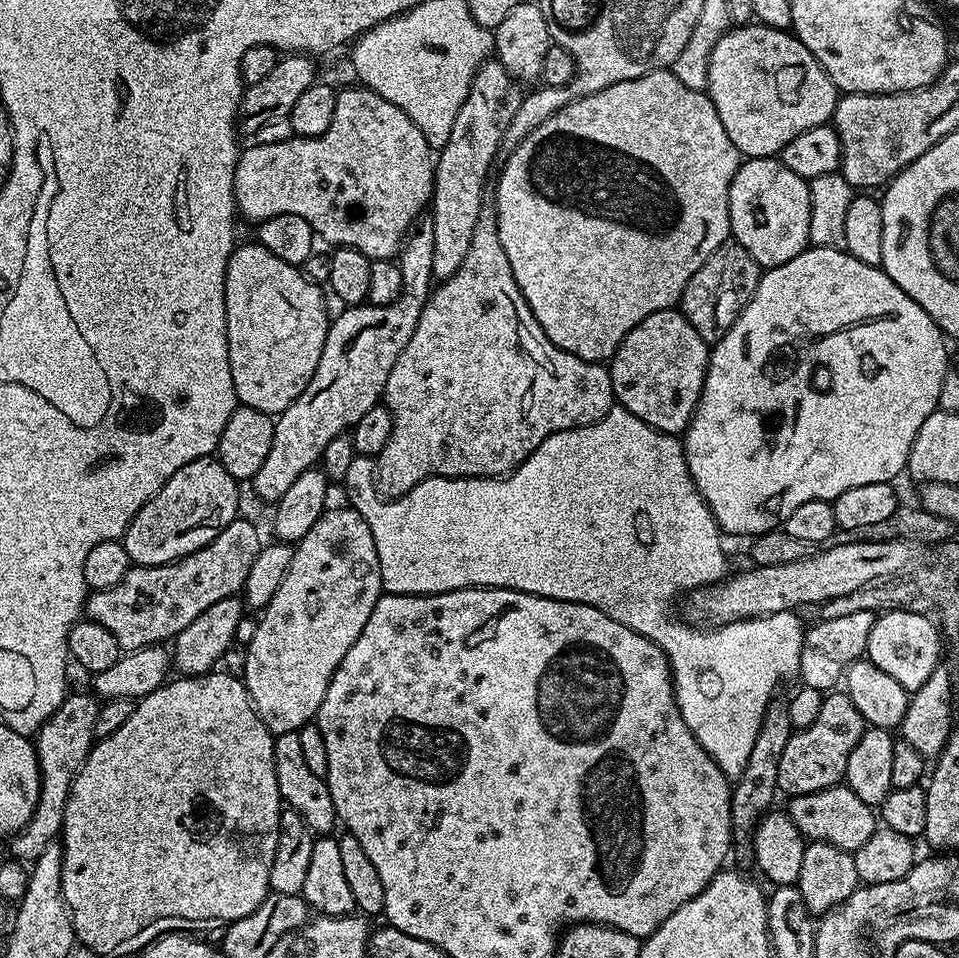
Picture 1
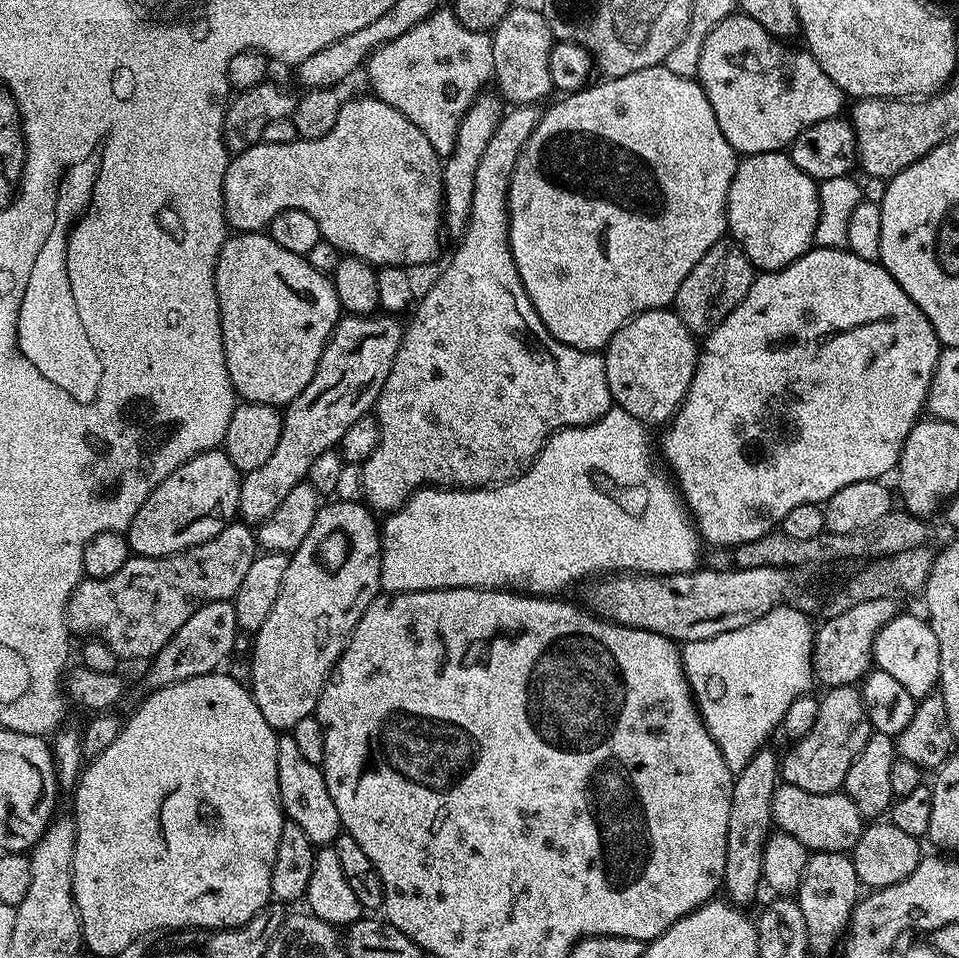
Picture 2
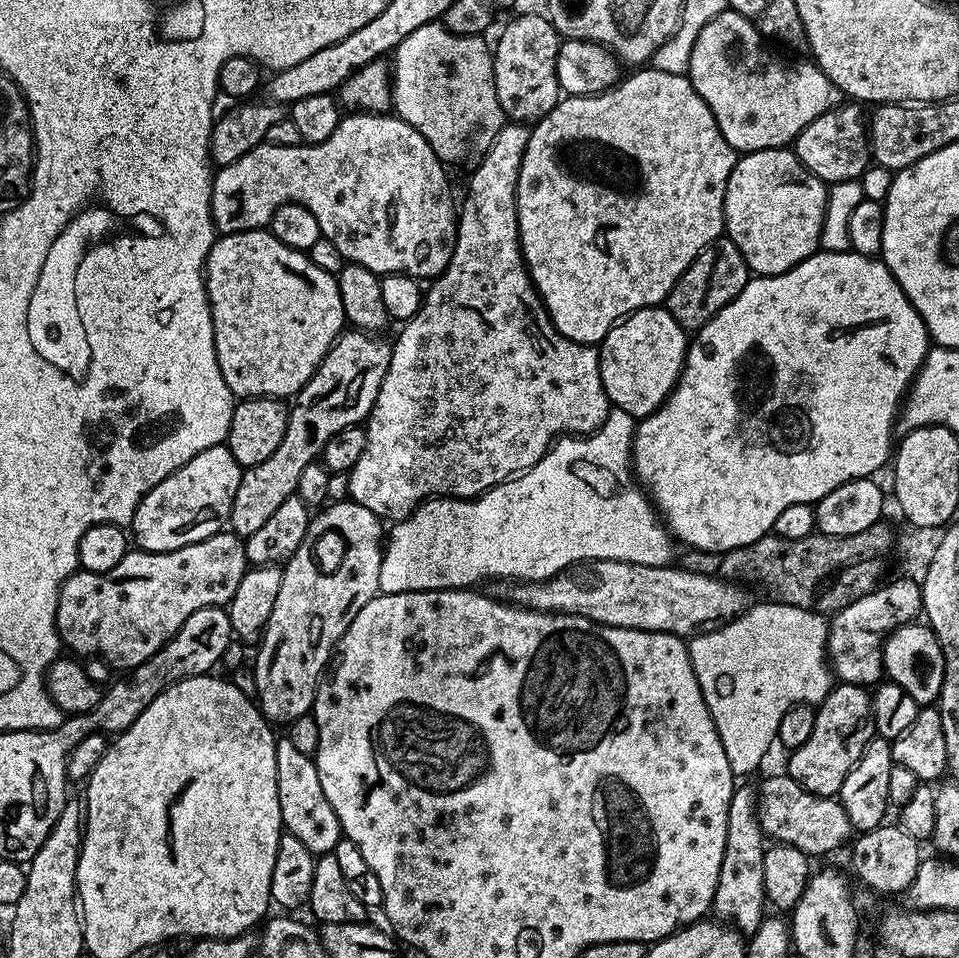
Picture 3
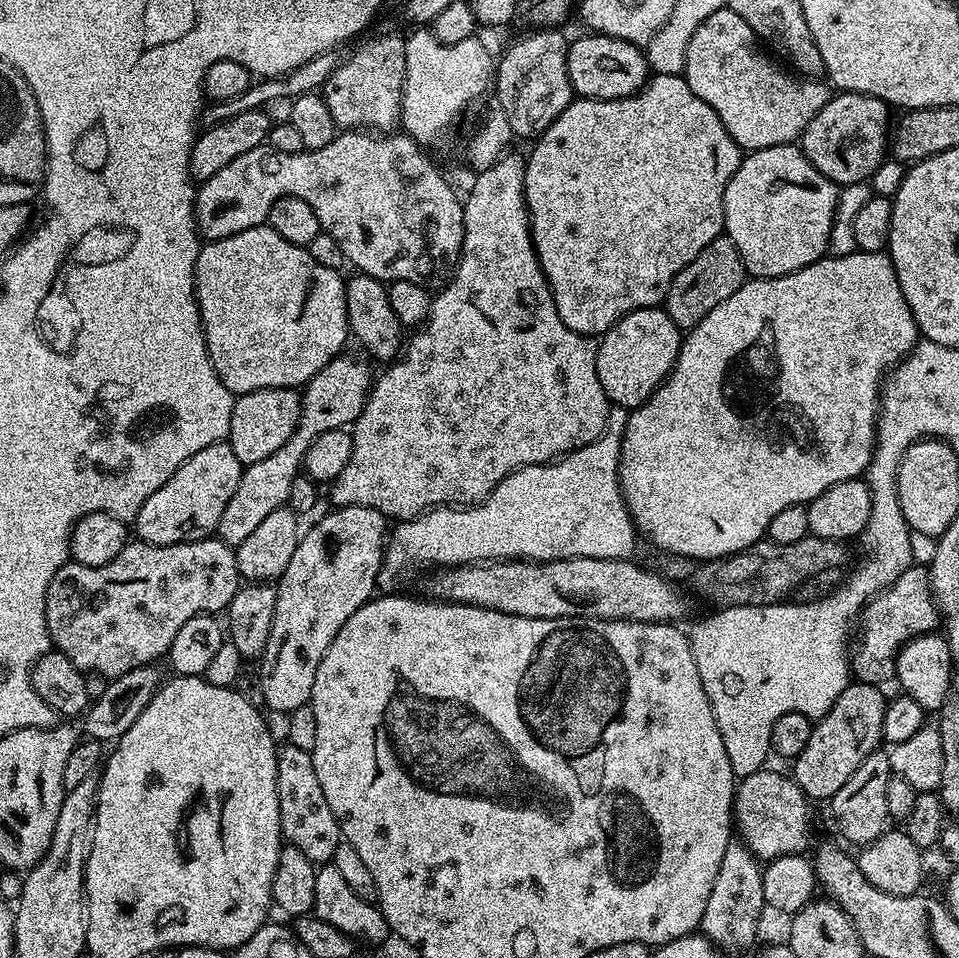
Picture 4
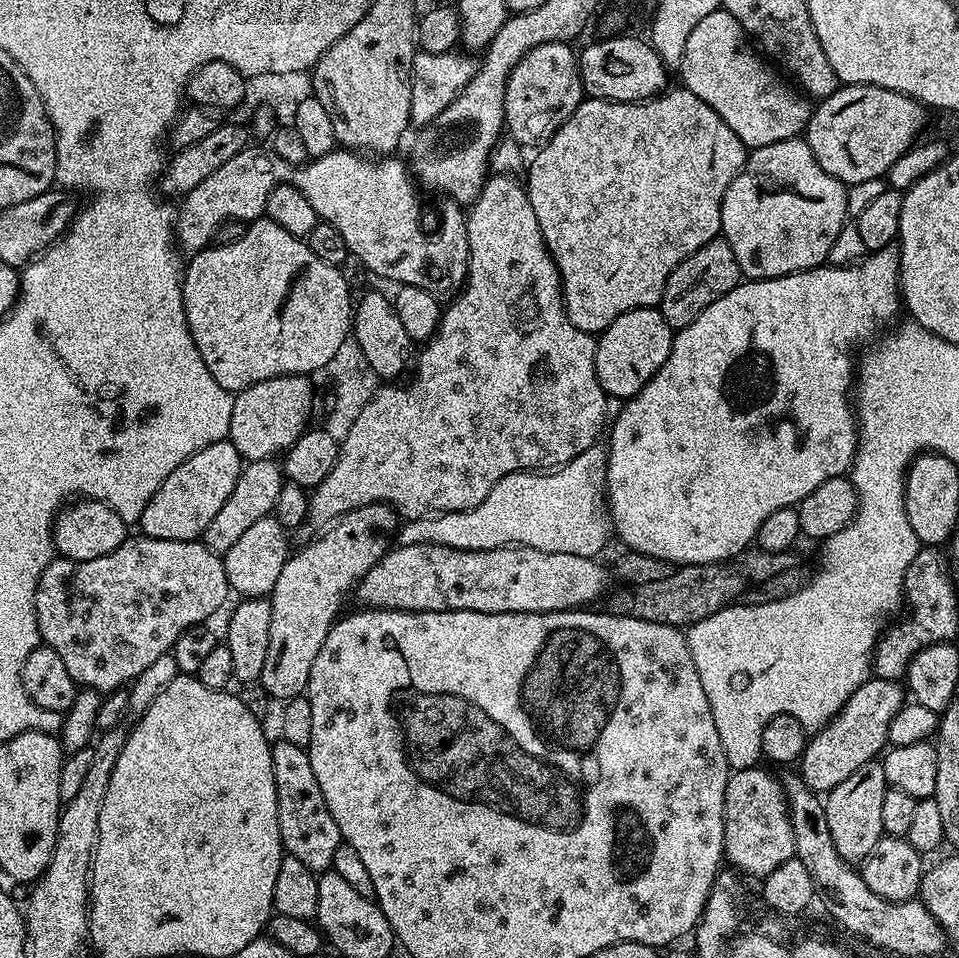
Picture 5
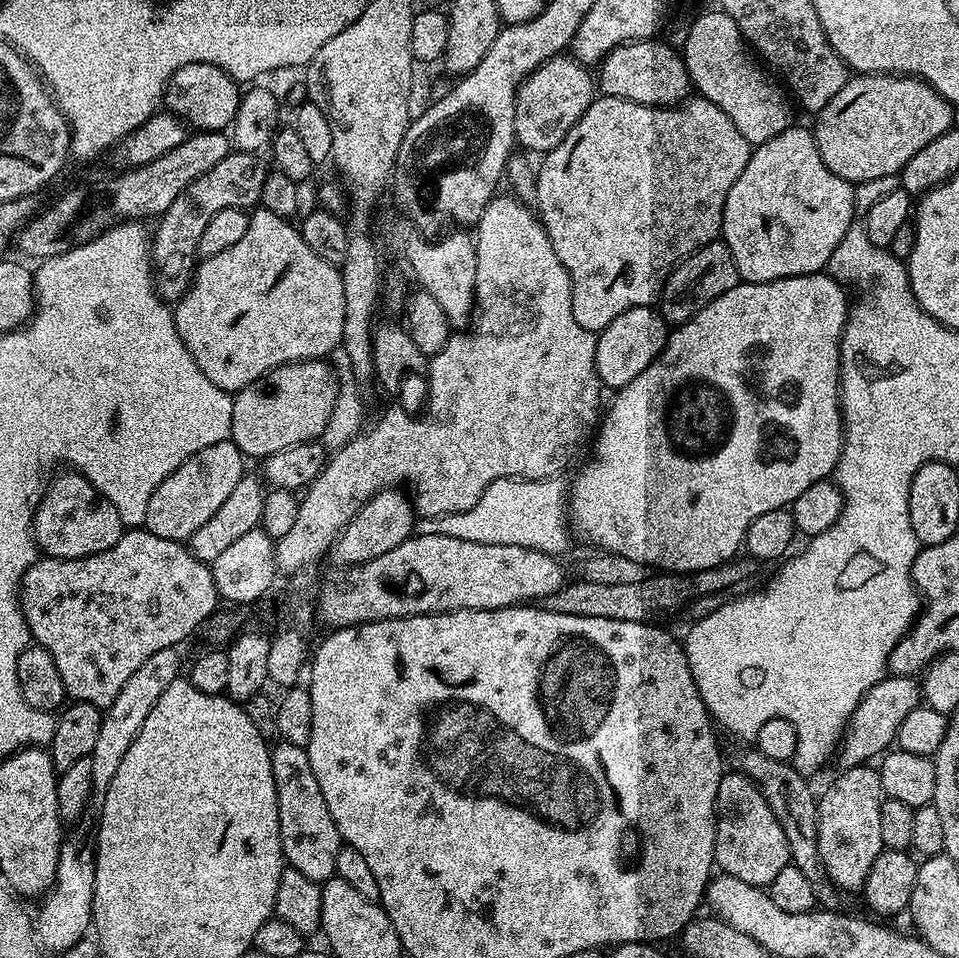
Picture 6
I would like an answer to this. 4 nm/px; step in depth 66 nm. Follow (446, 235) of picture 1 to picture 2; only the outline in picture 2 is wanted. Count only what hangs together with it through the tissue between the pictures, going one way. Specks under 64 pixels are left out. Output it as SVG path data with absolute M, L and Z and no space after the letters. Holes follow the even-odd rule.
M495 91L481 92L460 123L454 150L443 161L444 218L442 224L447 235L449 232L453 238L463 236L466 226L470 222L470 202L474 202L474 178L478 171L478 162L481 161L486 146L490 146L490 134L494 134L494 130L498 130L498 122L504 117L505 111L505 101Z

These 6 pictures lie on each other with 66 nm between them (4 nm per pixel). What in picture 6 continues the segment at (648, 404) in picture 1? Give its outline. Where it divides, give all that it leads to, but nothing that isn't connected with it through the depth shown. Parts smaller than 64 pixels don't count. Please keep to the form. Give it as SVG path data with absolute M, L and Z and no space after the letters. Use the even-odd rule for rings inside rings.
M655 307L631 308L618 314L618 318L614 318L614 322L610 322L610 326L602 329L596 338L596 376L600 379L601 385L605 389L612 388L611 390L626 387L631 380L638 378L638 374L642 374L642 370L646 370L646 366L650 366L650 362L660 357L660 351L664 348L669 335L669 325L665 324Z

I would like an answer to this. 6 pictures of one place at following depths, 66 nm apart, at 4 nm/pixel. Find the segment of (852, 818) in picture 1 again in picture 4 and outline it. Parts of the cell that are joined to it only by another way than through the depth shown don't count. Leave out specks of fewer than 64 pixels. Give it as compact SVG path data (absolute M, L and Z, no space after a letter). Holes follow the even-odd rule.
M757 767L749 776L737 783L732 801L734 828L739 839L756 855L757 860L767 862L783 856L807 853L808 839L812 836L812 824L808 821L810 801L791 775L771 772Z

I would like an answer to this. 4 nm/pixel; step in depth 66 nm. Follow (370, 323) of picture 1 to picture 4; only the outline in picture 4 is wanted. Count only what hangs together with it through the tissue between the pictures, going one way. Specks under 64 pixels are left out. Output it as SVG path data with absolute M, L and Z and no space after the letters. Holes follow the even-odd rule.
M348 355L337 356L308 381L302 392L298 426L294 434L286 438L284 445L274 450L270 458L262 458L262 462L254 462L245 467L238 482L238 490L234 490L234 498L230 498L230 502L226 502L226 510L222 510L222 518L215 531L219 539L233 546L246 542L246 538L254 534L254 530L269 514L287 505L290 485L296 476L301 475L304 455L314 441L326 434L326 430L351 425L360 417L360 411L368 401L368 393L374 383L374 372L362 361Z

